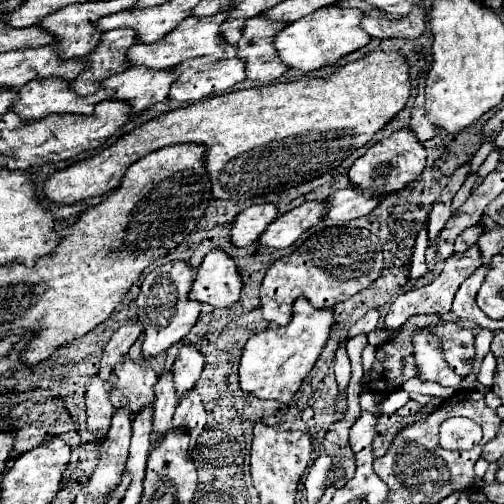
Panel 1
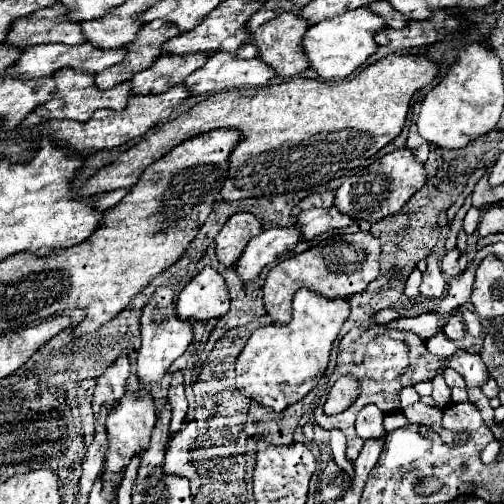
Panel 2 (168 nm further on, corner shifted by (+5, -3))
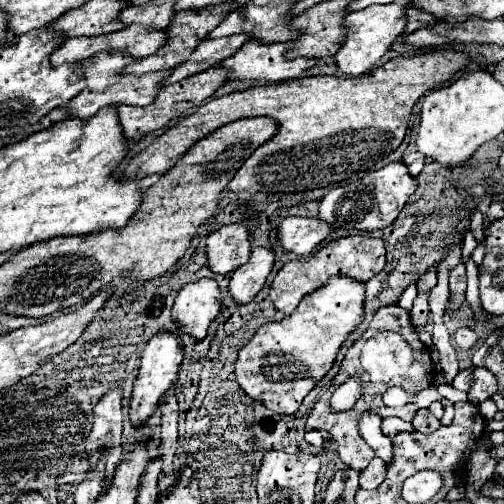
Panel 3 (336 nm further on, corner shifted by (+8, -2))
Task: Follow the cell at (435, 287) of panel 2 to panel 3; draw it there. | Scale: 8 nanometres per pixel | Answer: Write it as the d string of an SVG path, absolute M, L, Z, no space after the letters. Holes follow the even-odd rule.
M422 293L422 295L418 295L414 299L414 307L410 311L410 323L412 323L416 333L420 329L424 329L424 325L428 321L428 313L430 313L430 309L428 309L428 293Z

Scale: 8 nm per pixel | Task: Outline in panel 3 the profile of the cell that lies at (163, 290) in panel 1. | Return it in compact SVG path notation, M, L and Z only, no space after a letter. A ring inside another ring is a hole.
M158 333L156 337L152 337L146 343L142 359L140 359L138 377L134 381L132 399L130 399L130 421L132 421L132 427L142 427L156 413L160 397L176 383L180 363L182 363L182 341L180 341L178 335L174 335L174 333Z

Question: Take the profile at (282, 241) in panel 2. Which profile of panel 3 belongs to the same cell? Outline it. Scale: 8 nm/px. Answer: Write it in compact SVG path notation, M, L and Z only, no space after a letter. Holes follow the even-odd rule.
M264 247L252 249L250 261L238 267L230 277L228 293L232 295L236 305L246 305L256 297L256 293L264 287L272 267L274 267L274 251Z

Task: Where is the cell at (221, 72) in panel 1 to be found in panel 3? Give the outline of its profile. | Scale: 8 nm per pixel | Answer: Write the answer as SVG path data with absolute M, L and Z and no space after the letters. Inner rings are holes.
M252 39L252 43L246 43L238 51L238 55L228 57L220 65L232 71L230 79L264 79L264 81L270 81L270 83L296 79L296 77L302 77L302 73L306 69L314 67L316 59L288 59L286 53L290 51L290 47L292 47L290 43L264 43L264 41L254 41Z

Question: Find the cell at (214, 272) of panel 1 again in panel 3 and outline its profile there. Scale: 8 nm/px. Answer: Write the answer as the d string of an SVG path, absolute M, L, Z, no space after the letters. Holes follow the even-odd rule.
M214 279L188 283L176 295L172 319L184 333L192 335L196 341L202 341L208 333L210 323L220 313L220 299L220 289Z

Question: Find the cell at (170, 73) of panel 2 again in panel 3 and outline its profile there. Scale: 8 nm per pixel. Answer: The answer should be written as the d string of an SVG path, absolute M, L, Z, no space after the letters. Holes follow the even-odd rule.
M240 33L240 35L228 35L228 37L220 37L220 39L202 41L186 63L172 69L172 75L164 81L164 85L174 85L182 79L192 77L194 73L202 73L210 67L216 67L218 63L222 63L224 59L234 55L250 39L252 39L252 35Z

